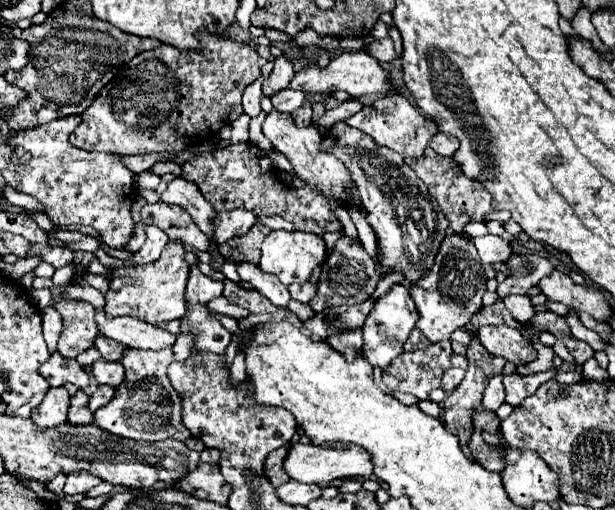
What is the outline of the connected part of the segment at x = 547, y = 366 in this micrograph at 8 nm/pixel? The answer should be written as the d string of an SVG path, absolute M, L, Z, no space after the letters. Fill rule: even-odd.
M531 338L535 350L537 350L537 358L525 366L517 366L517 372L519 374L535 374L535 372L545 372L545 370L551 370L553 368L553 350L543 346L539 342L539 338Z

